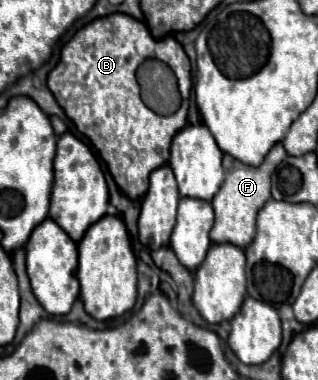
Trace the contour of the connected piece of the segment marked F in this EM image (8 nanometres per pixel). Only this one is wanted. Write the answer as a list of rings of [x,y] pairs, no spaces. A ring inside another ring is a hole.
[[[276,143],[262,165],[252,167],[252,165],[244,165],[238,159],[224,155],[224,171],[226,171],[226,179],[224,185],[220,187],[220,191],[214,195],[212,199],[212,207],[216,213],[216,221],[214,227],[210,231],[210,239],[212,243],[232,243],[240,249],[248,247],[256,235],[256,215],[262,209],[262,205],[270,199],[270,177],[272,171],[278,167],[278,163],[286,157],[286,151],[280,143]]]

